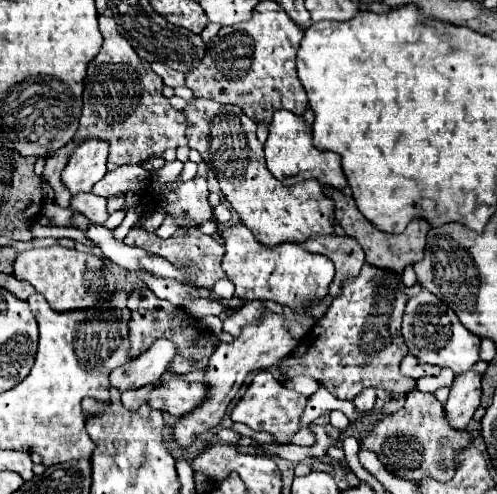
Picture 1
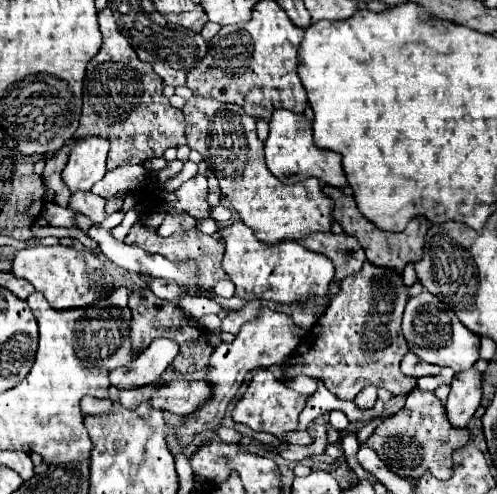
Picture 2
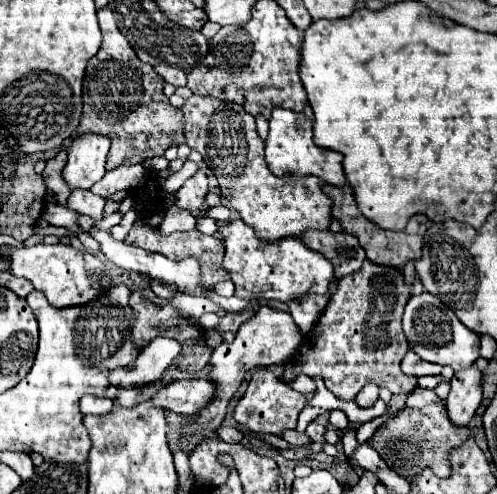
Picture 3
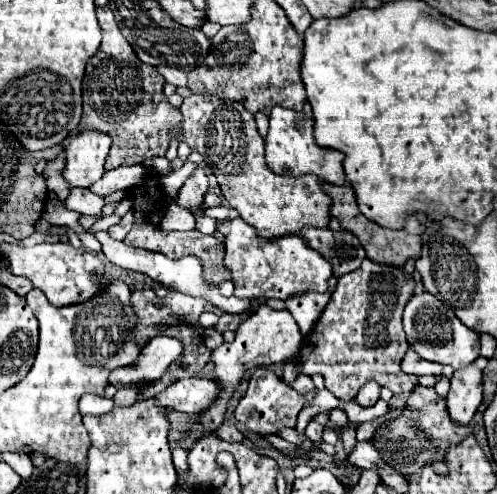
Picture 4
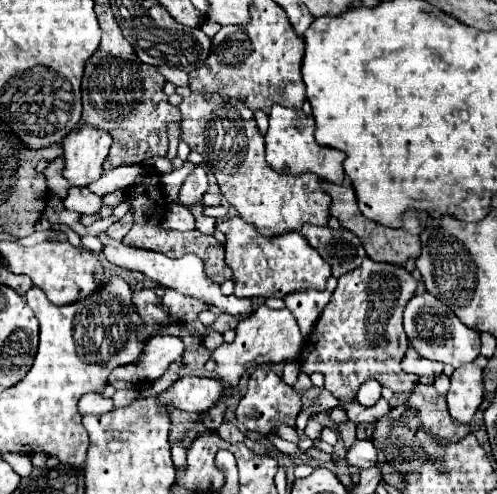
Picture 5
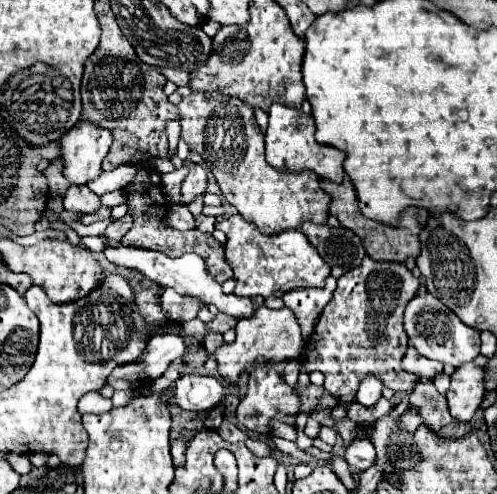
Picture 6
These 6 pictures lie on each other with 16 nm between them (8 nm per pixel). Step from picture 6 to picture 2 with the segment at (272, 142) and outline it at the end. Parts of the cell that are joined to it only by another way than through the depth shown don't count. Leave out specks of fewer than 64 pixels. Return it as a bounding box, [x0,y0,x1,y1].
[266,108,346,186]

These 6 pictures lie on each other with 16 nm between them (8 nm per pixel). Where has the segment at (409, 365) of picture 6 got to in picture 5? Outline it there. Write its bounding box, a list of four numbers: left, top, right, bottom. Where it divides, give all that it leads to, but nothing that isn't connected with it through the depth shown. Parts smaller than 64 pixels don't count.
[402,346,444,376]

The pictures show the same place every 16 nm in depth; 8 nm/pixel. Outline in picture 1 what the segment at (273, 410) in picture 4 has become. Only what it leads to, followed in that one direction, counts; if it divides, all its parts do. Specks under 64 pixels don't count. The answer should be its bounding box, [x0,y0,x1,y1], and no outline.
[232,370,306,444]

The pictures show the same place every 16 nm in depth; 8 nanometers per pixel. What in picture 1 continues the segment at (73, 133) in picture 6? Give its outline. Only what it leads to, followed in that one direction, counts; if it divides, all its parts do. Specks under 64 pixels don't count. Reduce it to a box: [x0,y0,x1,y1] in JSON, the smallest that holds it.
[62,138,108,194]

